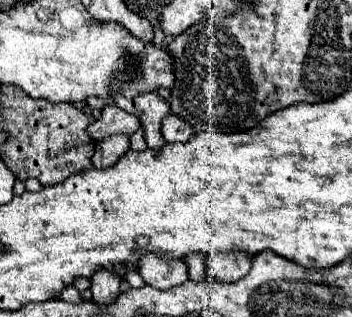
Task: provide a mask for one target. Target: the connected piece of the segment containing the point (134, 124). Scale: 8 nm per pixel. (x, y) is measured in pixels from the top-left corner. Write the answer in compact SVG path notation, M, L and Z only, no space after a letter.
M110 104L102 110L102 116L88 126L88 134L100 142L112 134L134 134L140 128L140 120L132 114L120 110L116 104Z

